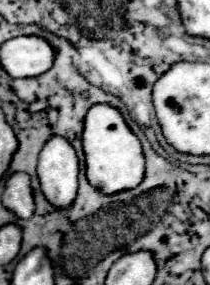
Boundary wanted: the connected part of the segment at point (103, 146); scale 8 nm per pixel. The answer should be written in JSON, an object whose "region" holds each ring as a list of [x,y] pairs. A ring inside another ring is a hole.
{"region":[[[93,105],[85,115],[83,129],[83,151],[85,151],[85,175],[89,183],[103,195],[121,193],[135,189],[143,181],[145,157],[139,139],[123,121],[121,113],[109,105]]]}

